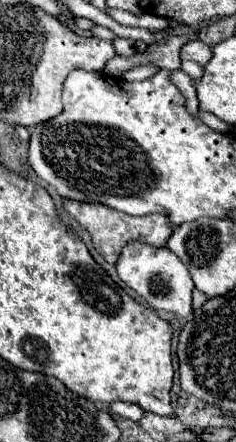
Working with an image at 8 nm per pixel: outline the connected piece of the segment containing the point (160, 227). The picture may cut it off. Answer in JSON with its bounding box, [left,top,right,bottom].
[63,199,171,263]

